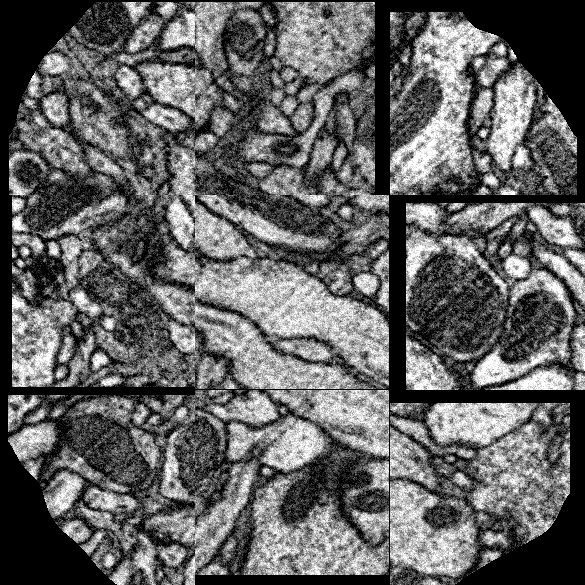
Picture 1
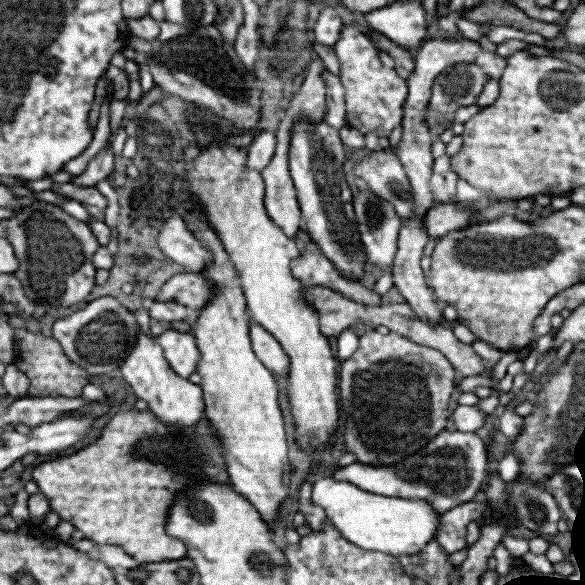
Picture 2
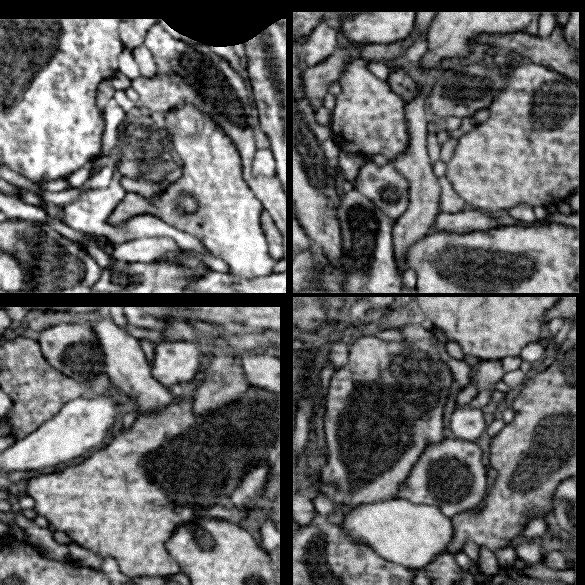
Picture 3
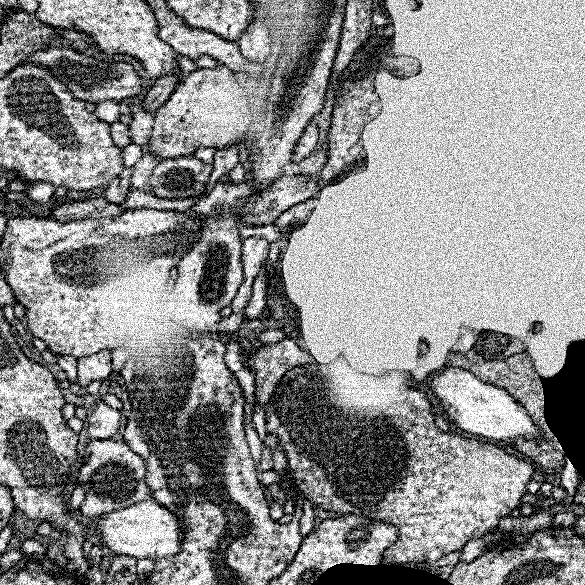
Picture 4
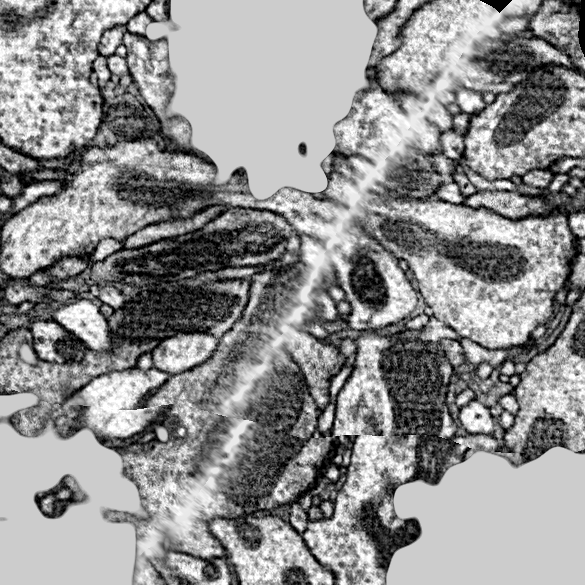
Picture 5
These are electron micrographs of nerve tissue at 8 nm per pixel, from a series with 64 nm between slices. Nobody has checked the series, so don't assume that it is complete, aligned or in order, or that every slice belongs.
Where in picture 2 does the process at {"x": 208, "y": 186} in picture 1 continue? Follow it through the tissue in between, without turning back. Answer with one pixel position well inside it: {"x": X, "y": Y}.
{"x": 316, "y": 154}

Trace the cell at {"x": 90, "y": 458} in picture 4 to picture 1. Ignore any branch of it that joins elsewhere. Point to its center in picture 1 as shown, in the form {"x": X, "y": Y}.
{"x": 537, "y": 332}

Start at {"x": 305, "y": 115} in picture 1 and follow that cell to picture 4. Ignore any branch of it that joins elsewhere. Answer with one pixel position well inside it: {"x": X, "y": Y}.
{"x": 116, "y": 191}

